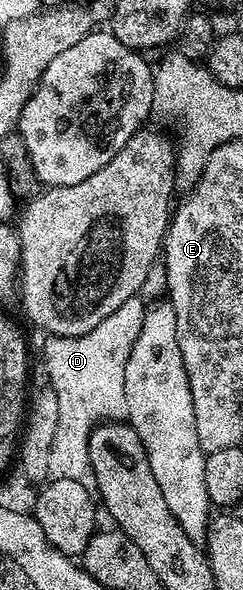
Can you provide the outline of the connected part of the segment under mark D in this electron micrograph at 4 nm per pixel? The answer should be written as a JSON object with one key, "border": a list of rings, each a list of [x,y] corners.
{"border":[[[140,295],[132,296],[115,310],[115,314],[107,314],[95,330],[82,336],[49,336],[46,339],[47,384],[55,390],[55,398],[59,398],[59,426],[55,430],[55,442],[51,442],[51,458],[47,461],[49,480],[71,478],[71,482],[79,482],[79,486],[96,489],[89,439],[98,424],[121,422],[127,417],[123,378],[127,374],[131,346],[135,346],[135,338],[139,338],[139,329],[143,326],[146,307]]]}

